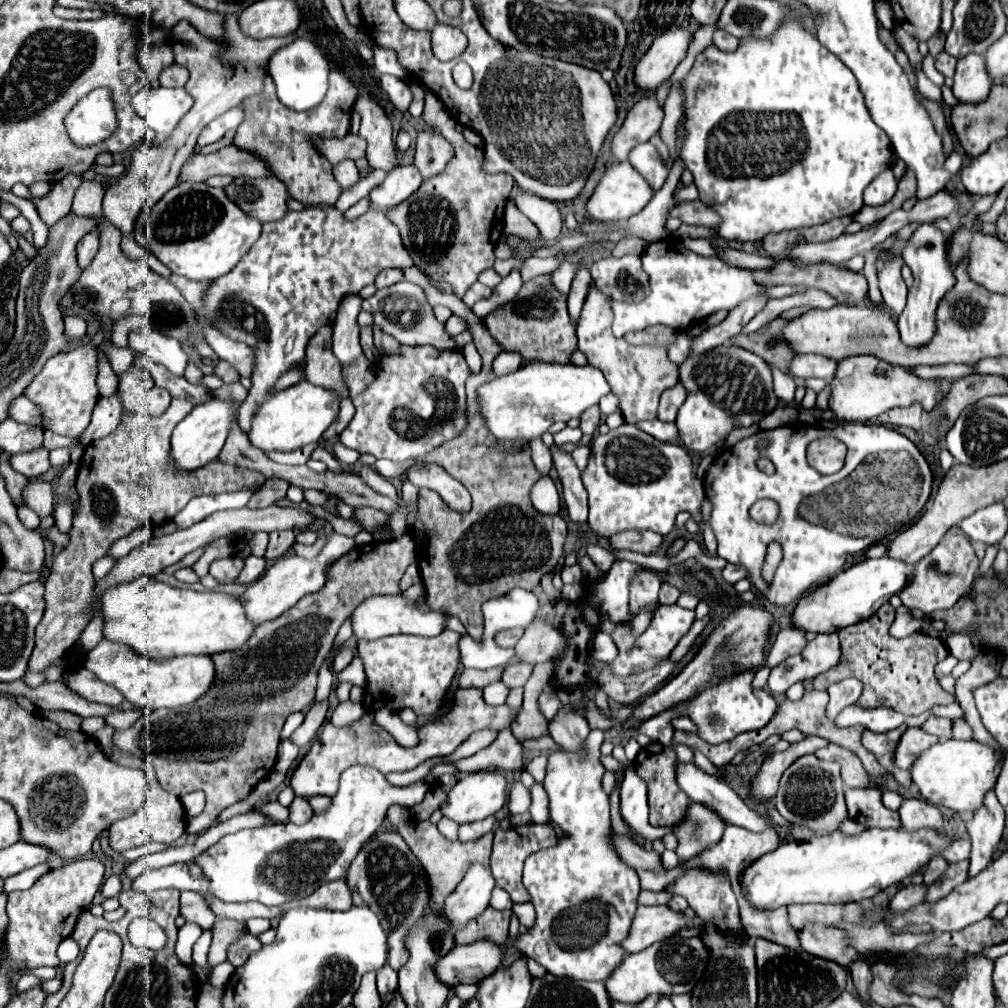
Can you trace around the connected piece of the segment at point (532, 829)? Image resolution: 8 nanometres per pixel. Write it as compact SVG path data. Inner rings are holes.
M524 825L524 827L512 827L508 831L502 831L502 829L496 829L494 833L494 847L492 847L492 857L490 857L490 867L492 867L492 873L496 877L496 885L504 891L510 893L512 901L514 903L524 903L528 901L528 893L524 891L524 885L522 885L522 867L524 867L524 861L528 855L532 855L534 851L540 851L540 849L546 849L546 847L552 847L556 845L556 831L552 825Z

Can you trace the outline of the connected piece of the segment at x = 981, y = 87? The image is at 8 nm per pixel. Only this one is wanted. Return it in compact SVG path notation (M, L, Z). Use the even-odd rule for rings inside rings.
M972 53L958 61L952 91L960 103L986 99L990 87L992 87L992 77L988 75L984 55Z

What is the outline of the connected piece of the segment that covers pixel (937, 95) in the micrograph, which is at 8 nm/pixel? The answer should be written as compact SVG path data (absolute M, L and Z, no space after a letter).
M921 67L917 72L917 86L918 90L924 98L937 102L939 105L943 105L941 90L938 86L932 83L923 73Z

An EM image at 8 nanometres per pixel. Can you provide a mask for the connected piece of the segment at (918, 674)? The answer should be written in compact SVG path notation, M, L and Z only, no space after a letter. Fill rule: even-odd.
M886 603L870 619L840 629L840 643L844 647L844 661L830 671L814 679L814 689L826 689L830 683L846 677L858 677L864 691L858 699L862 707L888 707L902 715L920 715L932 705L952 705L956 697L946 693L934 677L934 667L948 657L948 649L942 639L934 639L926 633L908 635L896 639L888 633L892 625L892 605Z

